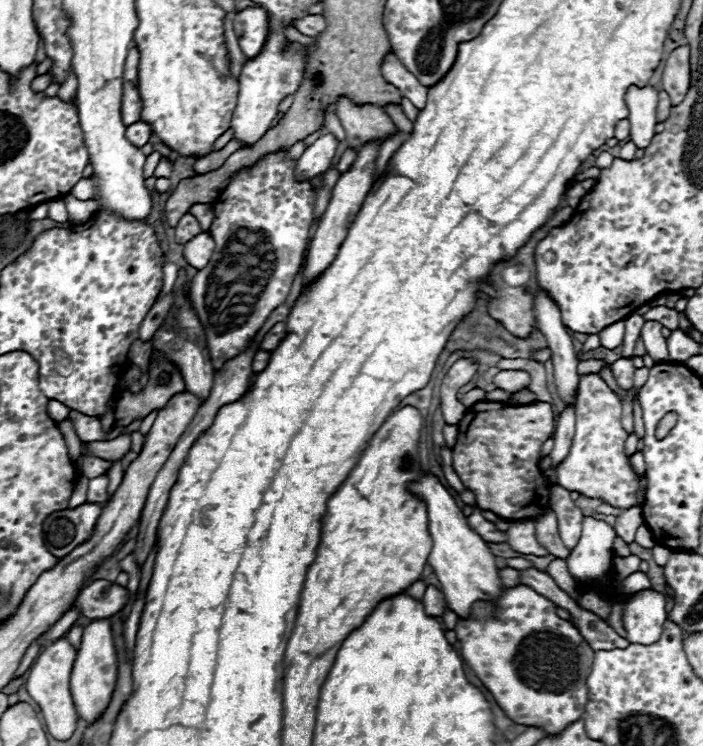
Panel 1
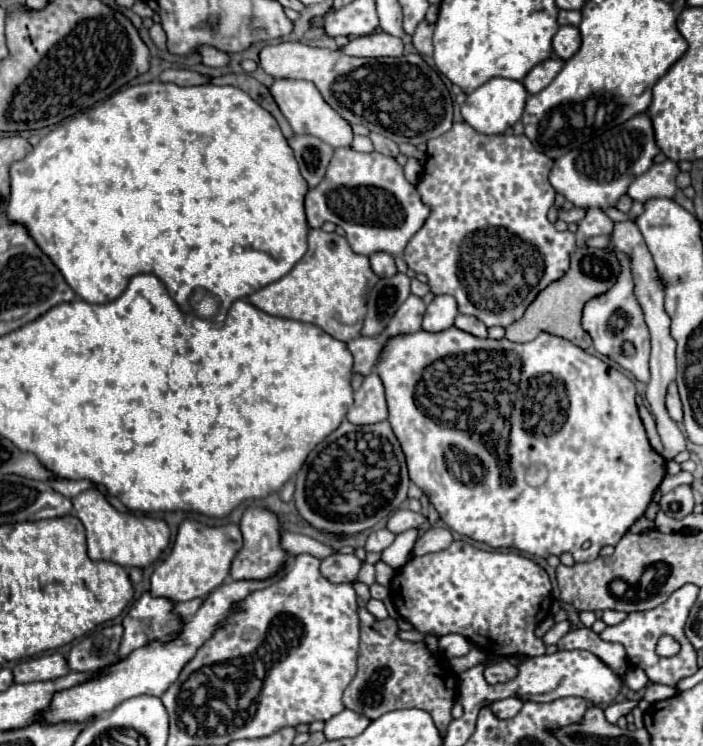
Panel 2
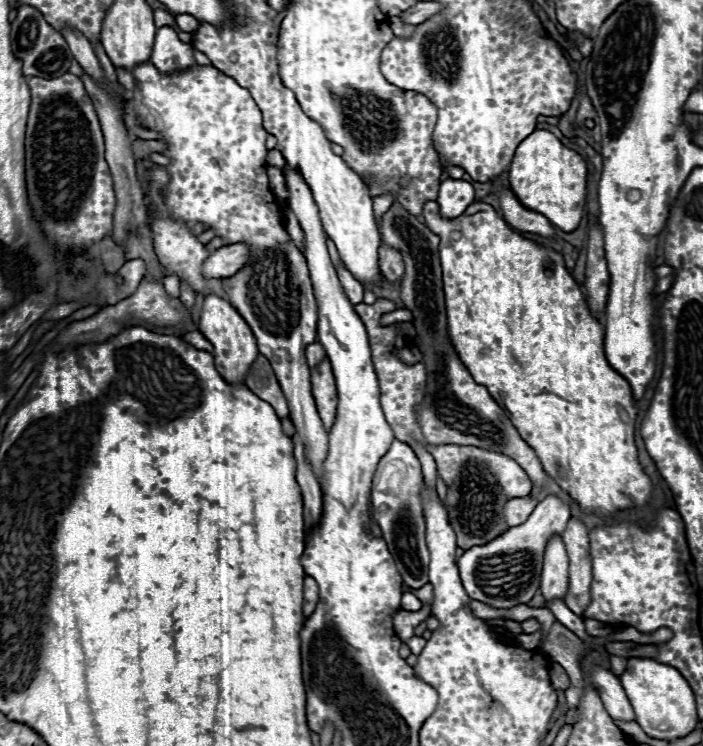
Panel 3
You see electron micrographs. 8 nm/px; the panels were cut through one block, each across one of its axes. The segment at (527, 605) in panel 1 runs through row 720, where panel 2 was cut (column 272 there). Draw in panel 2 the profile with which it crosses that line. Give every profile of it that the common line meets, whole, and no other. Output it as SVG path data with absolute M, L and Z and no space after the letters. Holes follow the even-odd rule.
M248 508L240 520L240 530L244 536L244 546L232 562L230 576L234 580L264 580L264 578L274 576L284 566L284 562L288 560L288 554L280 548L278 516L264 510L264 508Z

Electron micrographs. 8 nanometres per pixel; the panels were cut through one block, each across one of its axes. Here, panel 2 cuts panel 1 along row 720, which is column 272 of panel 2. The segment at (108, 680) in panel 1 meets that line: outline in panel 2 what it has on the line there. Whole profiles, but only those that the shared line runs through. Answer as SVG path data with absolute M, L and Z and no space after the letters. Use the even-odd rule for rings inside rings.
M276 80L270 88L276 104L280 106L282 114L288 118L294 134L310 134L320 138L322 142L330 144L332 148L340 146L350 146L352 144L352 126L330 106L324 102L322 94L312 82L306 80Z

